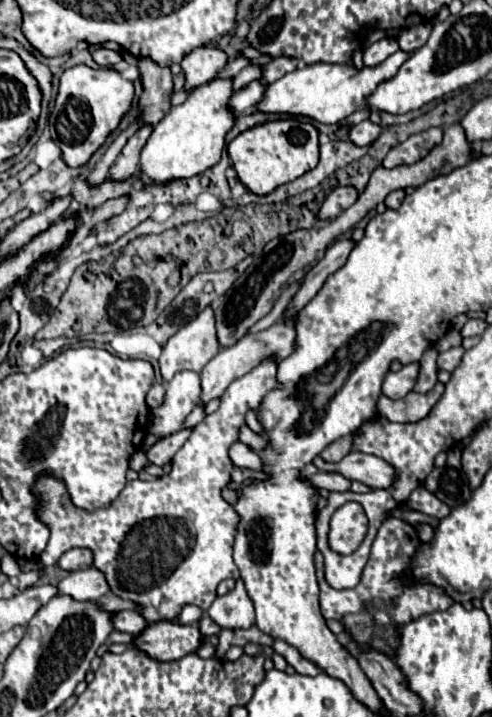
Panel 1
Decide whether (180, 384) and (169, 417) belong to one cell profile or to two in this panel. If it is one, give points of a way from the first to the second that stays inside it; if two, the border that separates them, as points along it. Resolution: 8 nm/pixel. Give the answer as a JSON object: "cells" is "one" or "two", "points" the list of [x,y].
{"cells":"one","points":[[173,401]]}

